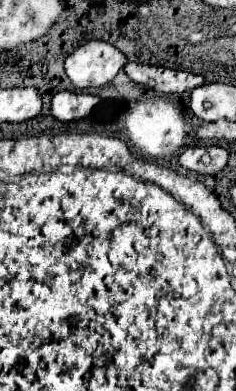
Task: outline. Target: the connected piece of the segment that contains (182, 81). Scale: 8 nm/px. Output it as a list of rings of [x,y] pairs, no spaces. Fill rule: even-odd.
[[[129,62],[125,64],[123,70],[133,82],[157,92],[165,92],[165,94],[183,94],[205,84],[203,76],[189,74],[185,70],[171,70],[163,66],[147,66],[147,64]]]

